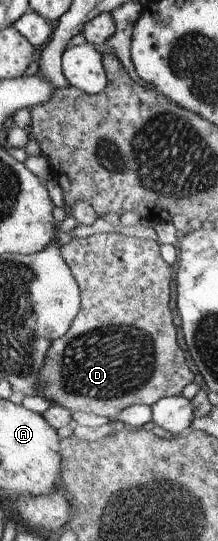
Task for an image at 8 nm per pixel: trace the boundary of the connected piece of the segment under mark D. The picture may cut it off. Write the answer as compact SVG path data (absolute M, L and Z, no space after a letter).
M92 234L87 238L75 238L64 244L60 249L62 260L70 268L70 273L79 289L80 305L76 316L72 320L70 327L60 338L52 340L44 354L44 364L38 372L38 392L34 396L40 396L44 400L50 400L62 408L66 408L71 413L80 411L82 413L91 413L100 417L114 420L124 408L133 405L151 406L160 400L160 398L180 395L186 384L190 384L194 379L194 374L188 370L184 354L178 344L176 344L176 330L172 324L168 300L170 300L170 280L172 280L172 268L162 260L159 252L159 244L154 240L144 238L130 238L122 234Z

